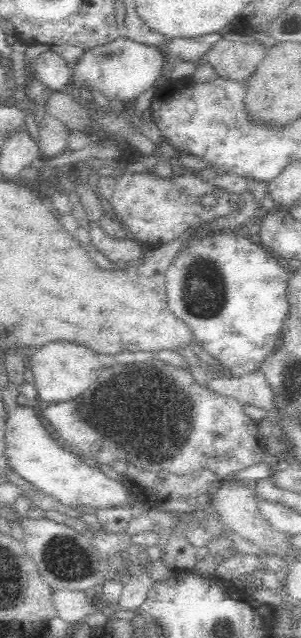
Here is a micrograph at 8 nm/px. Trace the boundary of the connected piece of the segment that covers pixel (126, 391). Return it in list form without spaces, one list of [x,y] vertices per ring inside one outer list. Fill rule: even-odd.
[[[156,358],[147,359],[142,362],[133,361],[127,365],[106,361],[105,365],[96,372],[95,381],[93,381],[81,395],[71,400],[51,402],[42,405],[43,411],[39,411],[39,413],[43,413],[43,417],[45,417],[43,421],[45,421],[50,432],[55,437],[57,437],[55,433],[59,433],[59,437],[57,437],[58,440],[63,437],[65,437],[65,439],[71,437],[71,439],[75,441],[77,435],[85,435],[85,439],[87,439],[87,433],[91,433],[91,437],[89,437],[89,447],[91,447],[91,451],[89,451],[89,453],[93,453],[93,447],[95,447],[95,451],[97,451],[97,445],[99,445],[99,441],[103,439],[99,433],[103,433],[103,435],[107,435],[107,437],[111,439],[111,443],[113,443],[113,445],[105,445],[105,447],[109,447],[109,453],[111,453],[113,457],[123,455],[127,461],[133,463],[133,466],[137,466],[137,468],[140,469],[167,470],[177,475],[189,474],[198,470],[208,470],[215,473],[222,480],[231,480],[234,479],[239,472],[242,472],[243,469],[247,469],[251,465],[263,462],[266,459],[265,438],[257,433],[257,422],[251,419],[249,415],[245,414],[243,405],[240,402],[235,398],[221,395],[207,385],[202,386],[198,384],[191,376],[191,372],[187,369],[181,369],[173,364]]]

